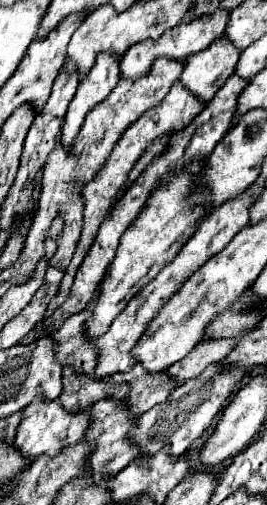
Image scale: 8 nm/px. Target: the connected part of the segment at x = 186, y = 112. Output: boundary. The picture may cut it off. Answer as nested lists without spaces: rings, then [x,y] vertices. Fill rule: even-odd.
[[[177,80],[177,82],[171,86],[171,90],[167,92],[167,96],[165,96],[157,106],[153,106],[153,108],[147,110],[143,116],[139,116],[139,118],[121,134],[121,138],[117,140],[117,144],[115,144],[115,148],[111,150],[109,158],[105,160],[103,168],[101,168],[101,170],[95,174],[95,178],[83,188],[85,210],[83,210],[83,230],[81,230],[81,238],[79,238],[79,242],[77,242],[77,250],[75,250],[75,254],[73,254],[71,266],[67,268],[67,272],[65,272],[65,276],[63,276],[63,282],[61,282],[61,286],[59,286],[59,292],[57,292],[55,298],[51,300],[51,304],[49,304],[49,308],[47,308],[45,316],[43,316],[43,320],[49,318],[51,312],[53,312],[55,308],[59,308],[59,306],[67,300],[69,290],[71,290],[71,284],[73,284],[73,278],[75,278],[75,274],[77,274],[77,268],[81,266],[83,258],[87,256],[87,252],[89,252],[89,248],[91,248],[91,244],[93,244],[93,240],[95,240],[95,236],[97,236],[97,230],[99,230],[101,222],[105,220],[105,216],[107,216],[107,212],[109,212],[109,208],[111,208],[111,200],[117,196],[121,184],[127,180],[131,168],[137,164],[137,160],[139,160],[139,156],[145,152],[145,148],[147,148],[151,142],[155,142],[159,136],[163,136],[163,134],[169,134],[169,132],[173,132],[173,130],[183,130],[199,112],[205,110],[205,106],[207,106],[205,100],[199,100],[197,96],[191,96],[191,92]]]

